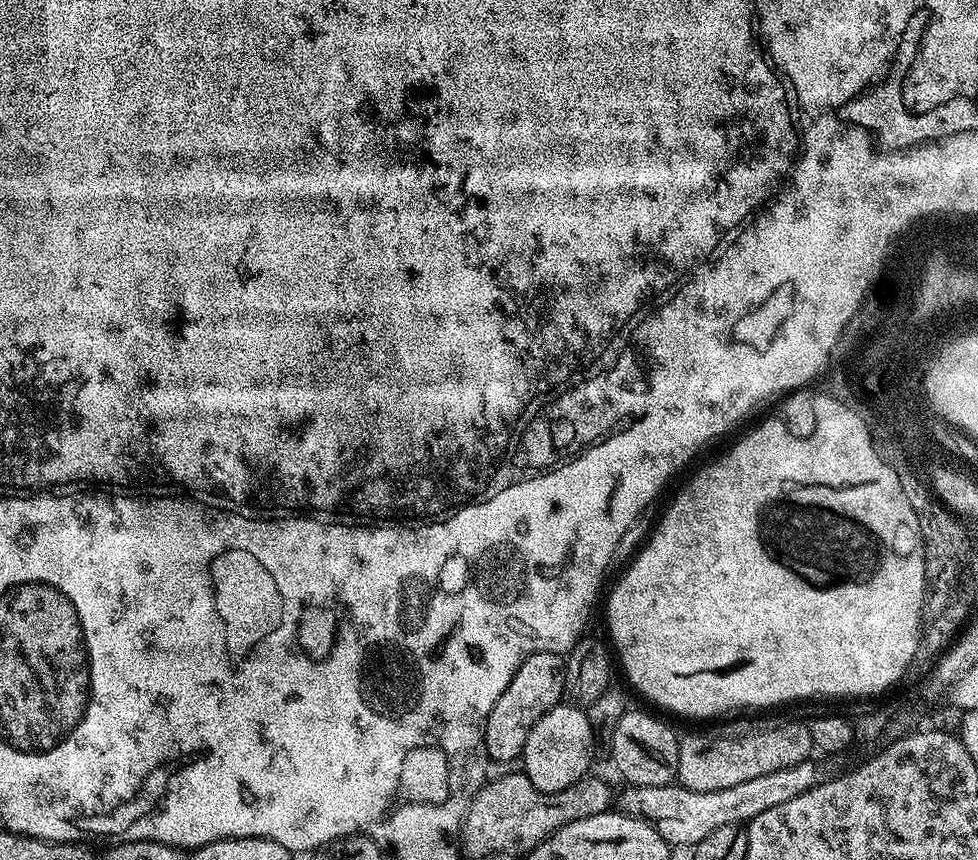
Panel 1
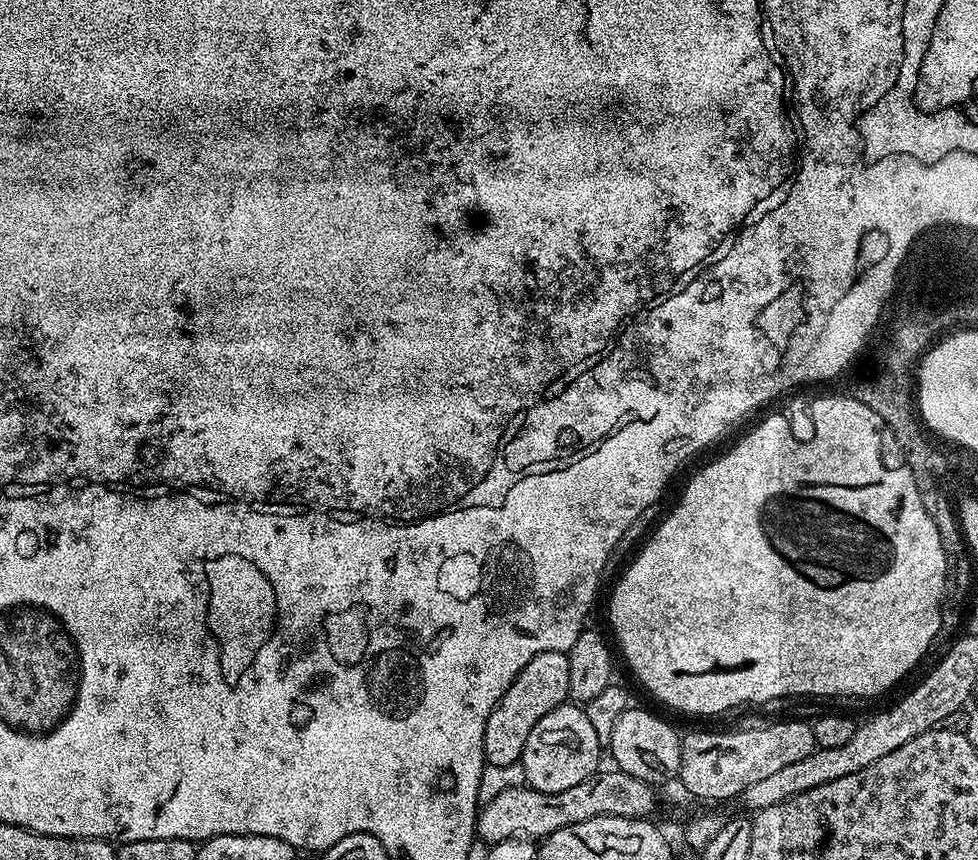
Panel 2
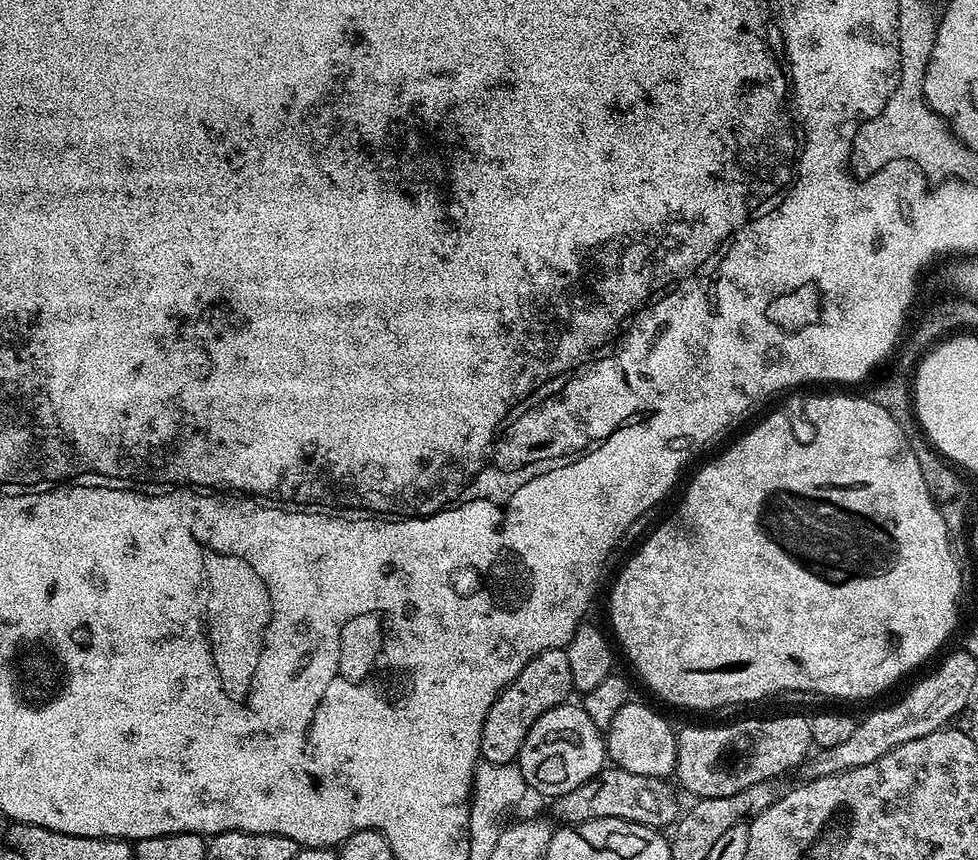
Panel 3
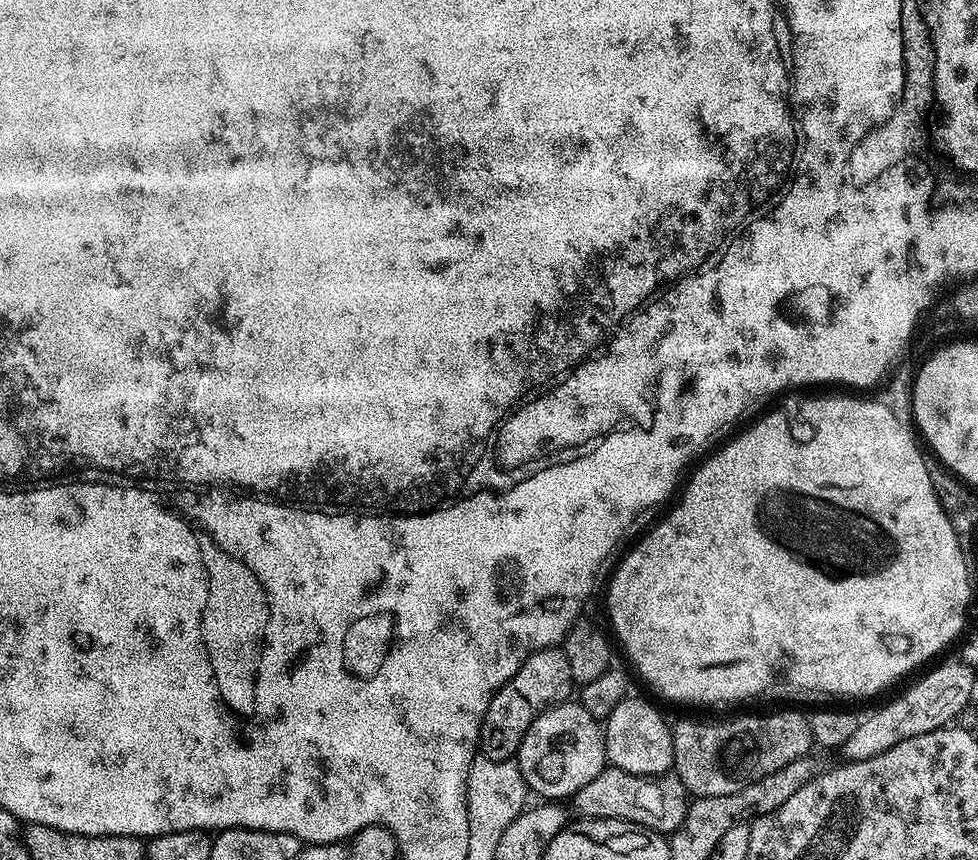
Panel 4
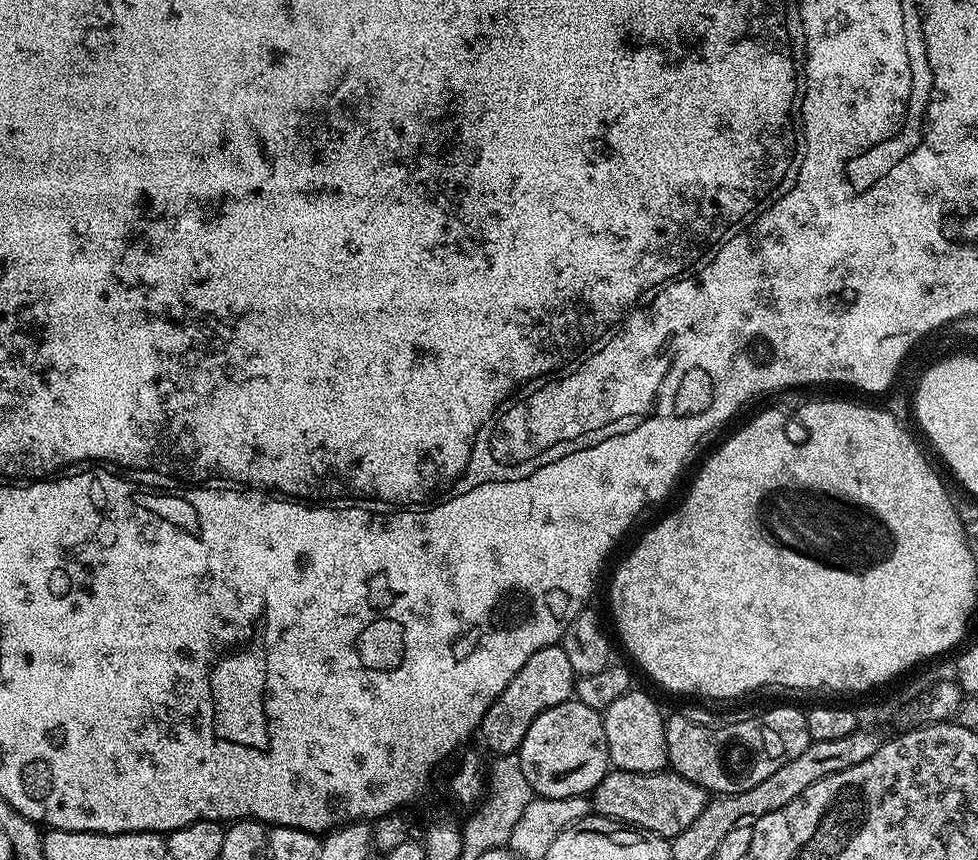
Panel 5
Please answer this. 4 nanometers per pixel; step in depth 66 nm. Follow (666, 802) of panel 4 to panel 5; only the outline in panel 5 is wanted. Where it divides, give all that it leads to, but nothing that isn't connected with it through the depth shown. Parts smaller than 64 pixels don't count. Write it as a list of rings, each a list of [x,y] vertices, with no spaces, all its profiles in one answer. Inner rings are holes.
[[[665,770],[662,772],[621,772],[609,771],[608,775],[598,782],[598,786],[590,793],[590,808],[595,815],[605,816],[607,820],[618,820],[622,824],[630,824],[634,828],[642,828],[645,832],[653,832],[665,838],[671,838],[682,834],[698,814],[708,804],[710,793],[702,786],[682,778],[677,772]]]

